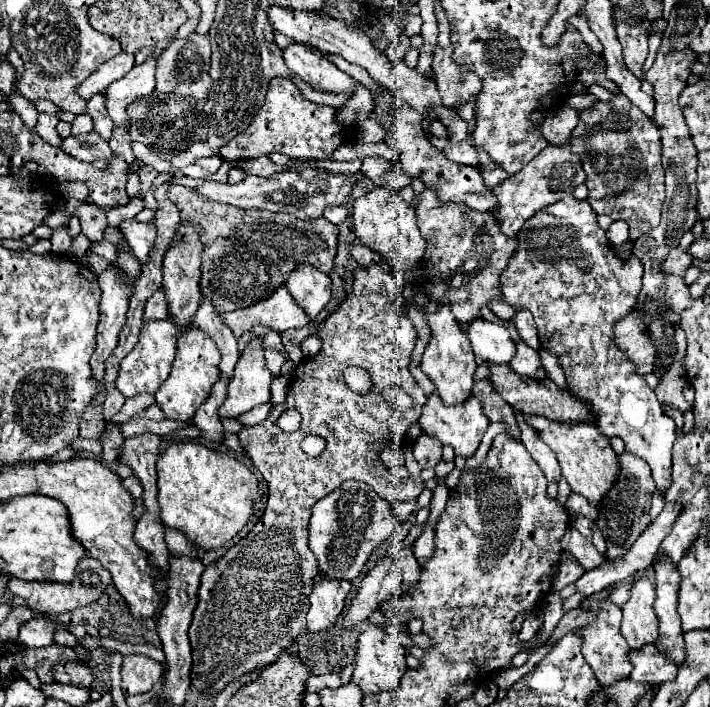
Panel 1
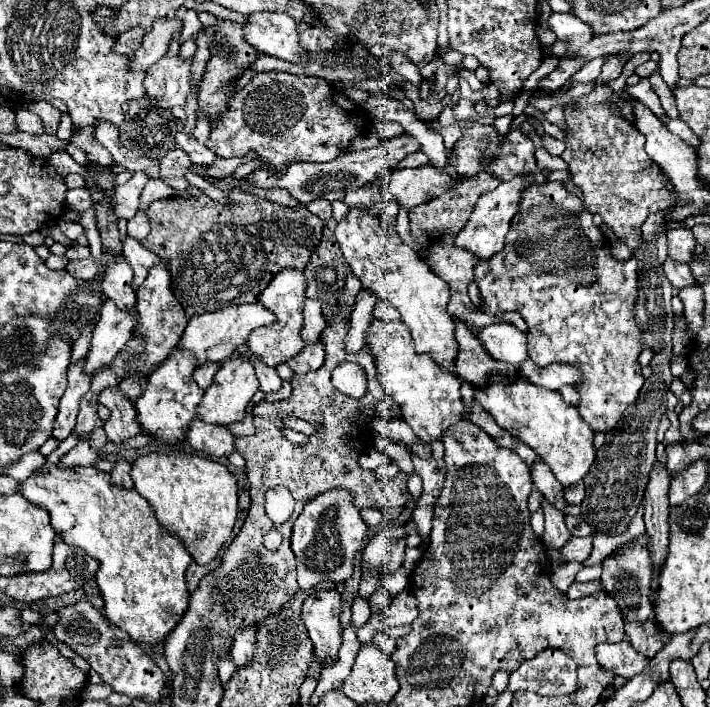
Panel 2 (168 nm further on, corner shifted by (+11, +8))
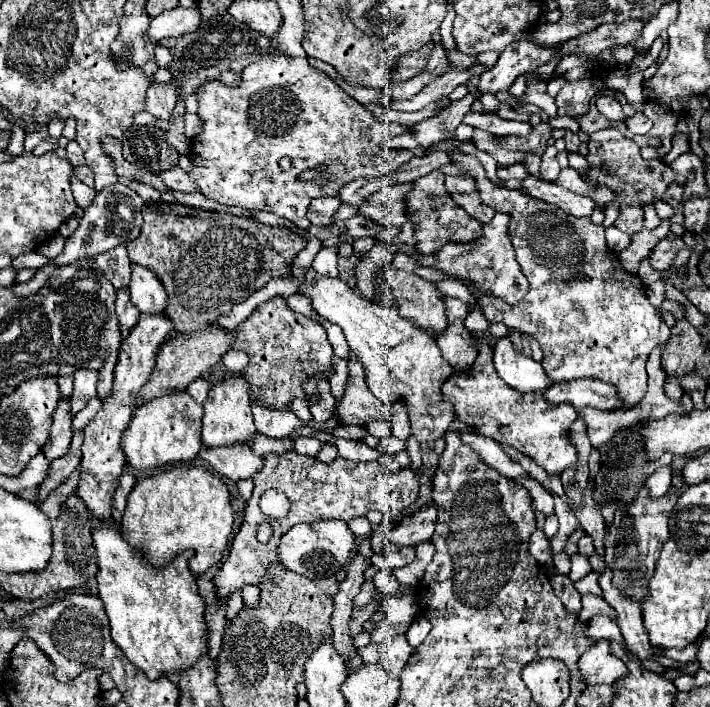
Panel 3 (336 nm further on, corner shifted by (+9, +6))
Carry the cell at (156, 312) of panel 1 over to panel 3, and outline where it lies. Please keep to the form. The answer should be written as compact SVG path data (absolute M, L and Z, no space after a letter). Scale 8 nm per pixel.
M77 370L75 372L75 382L73 382L75 388L71 394L71 412L73 414L83 410L87 402L97 396L97 390L95 390L97 380L99 380L99 372L95 370Z

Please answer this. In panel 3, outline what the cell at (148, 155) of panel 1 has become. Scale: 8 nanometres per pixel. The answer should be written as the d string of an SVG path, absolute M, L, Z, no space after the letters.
M173 8L173 10L165 10L159 16L155 16L151 20L151 26L147 30L147 36L151 40L151 44L161 44L163 38L177 38L177 36L185 36L197 30L201 20L201 14L197 8Z

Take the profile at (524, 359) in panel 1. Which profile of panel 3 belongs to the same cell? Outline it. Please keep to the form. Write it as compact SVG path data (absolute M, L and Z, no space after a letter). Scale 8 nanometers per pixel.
M583 378L583 380L563 380L551 384L547 392L541 392L551 404L569 402L577 410L583 406L593 406L599 410L617 410L621 406L615 388L603 380Z

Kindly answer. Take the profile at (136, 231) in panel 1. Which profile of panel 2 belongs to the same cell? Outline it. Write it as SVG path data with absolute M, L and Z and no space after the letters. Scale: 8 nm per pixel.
M129 236L123 242L123 256L125 256L125 260L129 262L129 266L133 268L133 274L135 274L133 282L131 282L133 290L137 290L145 282L145 278L149 274L149 268L159 264L159 260L161 260L161 258L157 258L157 254L145 250L141 246L141 242L137 242L137 240L129 238Z

